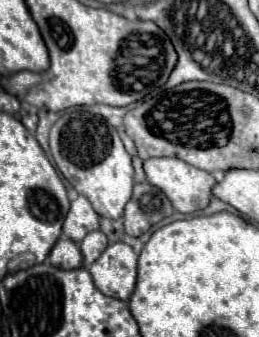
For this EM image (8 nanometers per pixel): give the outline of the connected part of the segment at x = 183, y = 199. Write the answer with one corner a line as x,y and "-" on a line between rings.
174,157
148,159
148,161
144,161
144,171
146,171
146,179
152,185
156,185
158,189
162,189
164,195
170,199
172,207
180,213
196,213
196,211
206,209
212,199
212,189
218,183
208,171
192,167
186,161
174,159

